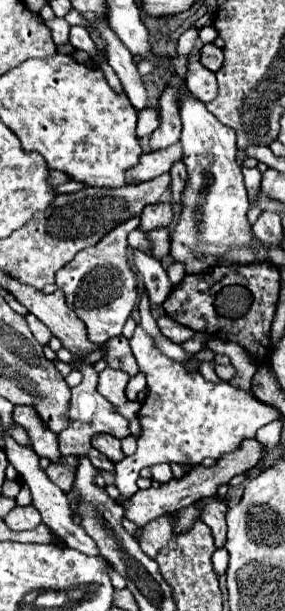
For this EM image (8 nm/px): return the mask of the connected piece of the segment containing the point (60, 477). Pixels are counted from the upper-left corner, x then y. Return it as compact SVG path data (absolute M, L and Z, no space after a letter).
M65 457L65 463L51 463L45 469L45 475L57 483L57 487L61 487L61 491L69 493L73 487L73 479L75 479L75 471L77 471L79 459L77 457Z

